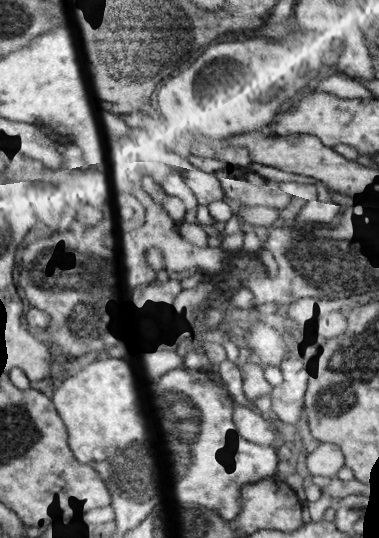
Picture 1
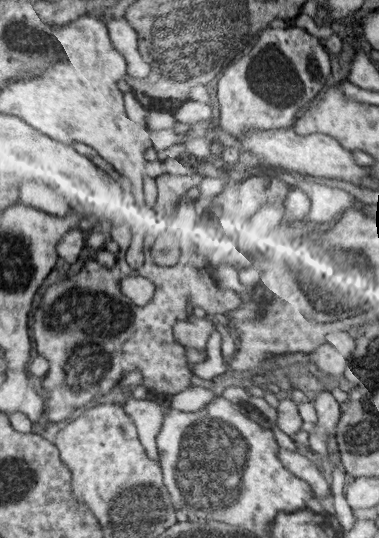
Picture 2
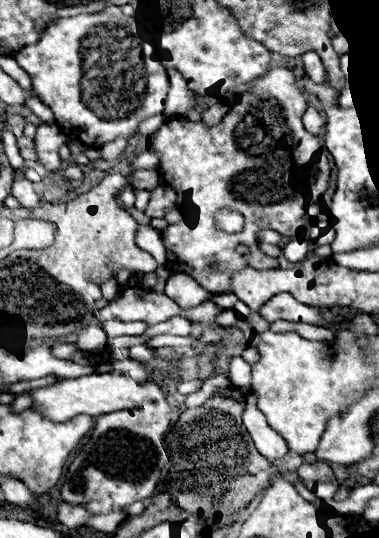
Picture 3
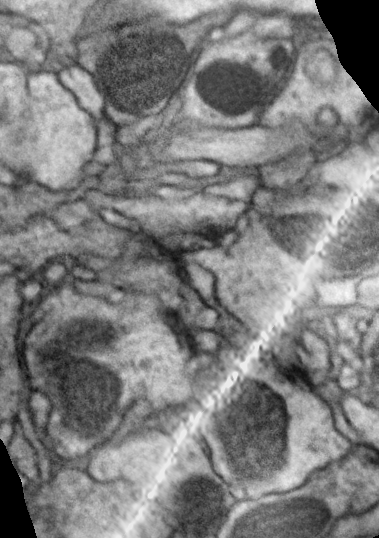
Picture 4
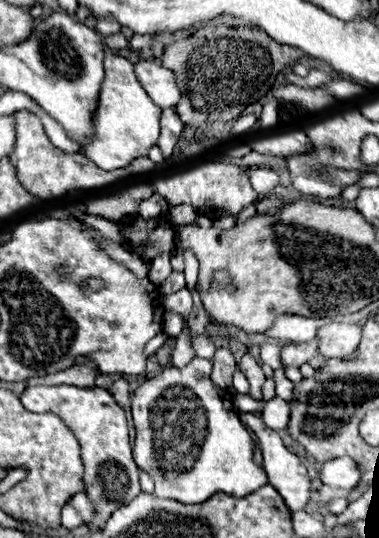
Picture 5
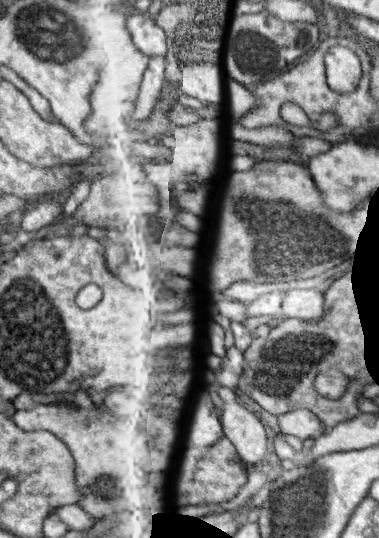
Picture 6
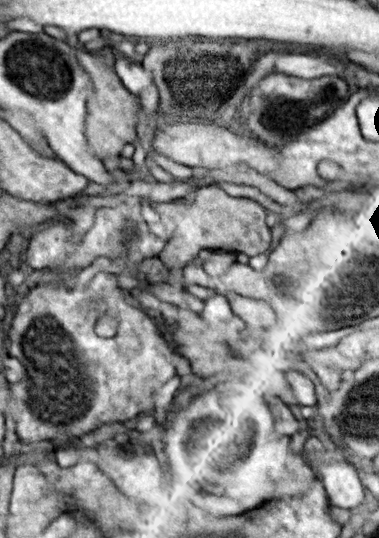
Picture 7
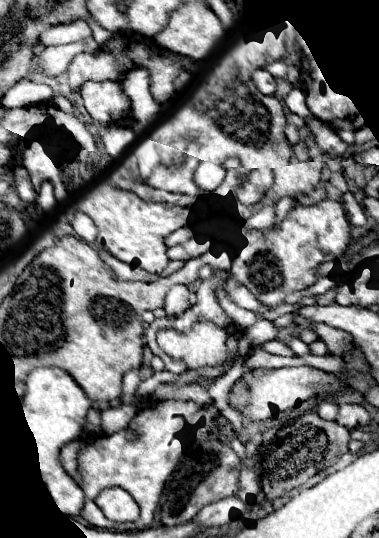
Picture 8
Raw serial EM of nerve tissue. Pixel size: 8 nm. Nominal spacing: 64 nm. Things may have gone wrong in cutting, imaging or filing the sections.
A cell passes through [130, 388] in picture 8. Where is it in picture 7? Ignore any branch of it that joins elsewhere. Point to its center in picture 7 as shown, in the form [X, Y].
[300, 223]

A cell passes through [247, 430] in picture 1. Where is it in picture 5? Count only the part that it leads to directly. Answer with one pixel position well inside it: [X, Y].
[284, 470]

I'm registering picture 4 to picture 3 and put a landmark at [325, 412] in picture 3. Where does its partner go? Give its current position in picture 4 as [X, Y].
[21, 112]

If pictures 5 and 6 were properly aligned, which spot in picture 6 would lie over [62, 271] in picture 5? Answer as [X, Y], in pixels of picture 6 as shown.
[68, 285]

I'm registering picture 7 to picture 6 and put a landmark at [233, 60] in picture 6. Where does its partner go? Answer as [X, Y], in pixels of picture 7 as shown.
[260, 124]

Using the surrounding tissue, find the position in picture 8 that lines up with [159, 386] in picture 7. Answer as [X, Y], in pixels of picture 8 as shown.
[155, 159]

